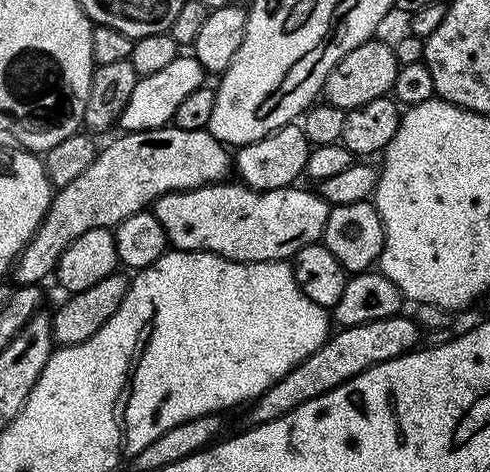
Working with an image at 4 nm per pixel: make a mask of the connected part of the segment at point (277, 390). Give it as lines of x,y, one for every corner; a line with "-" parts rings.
399,313
392,317
384,317
384,321
364,321
364,325
352,325
335,330
316,353
312,353
304,361
300,361
300,365
296,365
296,369
292,369
280,381
276,381
265,393
258,396
249,404
246,419
250,427
259,427
268,421
276,421
280,417
284,417
284,413
288,413
292,409
296,409
300,405
304,405
308,401
312,401
316,397
326,395
332,389
336,389
340,385
344,385
352,377
356,377
360,373
364,373
368,369
372,369
376,365
380,365
384,361
392,361
401,355
407,355
409,351
415,350
423,342
424,331
418,328
418,323
414,319
409,319
406,313

